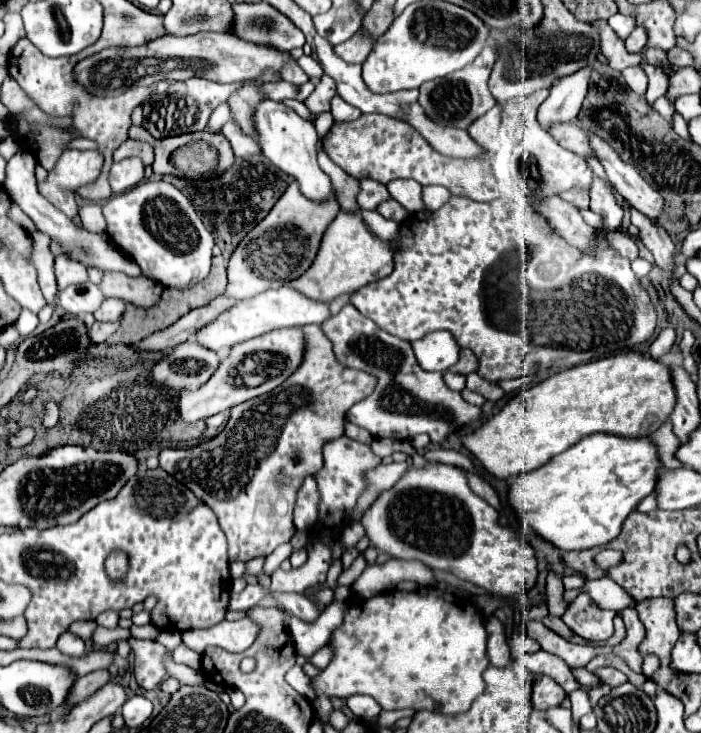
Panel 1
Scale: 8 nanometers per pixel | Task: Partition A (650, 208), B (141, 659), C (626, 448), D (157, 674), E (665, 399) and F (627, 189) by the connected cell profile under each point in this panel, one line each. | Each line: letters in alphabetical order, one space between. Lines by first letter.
A F
B D
C
E

